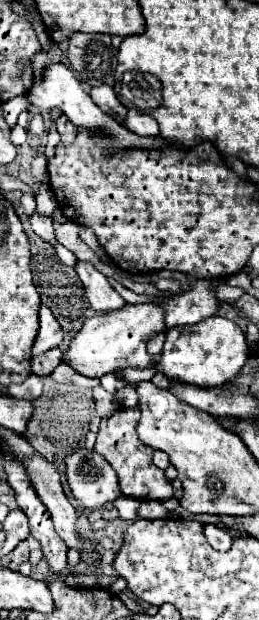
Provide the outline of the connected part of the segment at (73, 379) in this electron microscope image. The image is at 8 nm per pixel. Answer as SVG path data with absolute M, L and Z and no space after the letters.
M61 363L61 365L51 373L51 377L60 384L79 385L91 389L100 385L100 379L88 378L79 373L75 373L75 371L73 371L71 367L67 367L65 363Z

